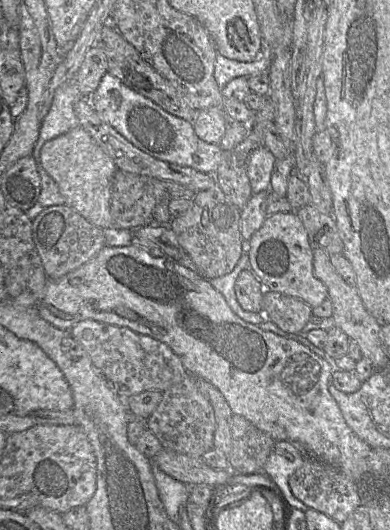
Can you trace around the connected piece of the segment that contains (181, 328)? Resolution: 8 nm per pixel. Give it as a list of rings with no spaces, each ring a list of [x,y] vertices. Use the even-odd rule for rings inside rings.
[[[135,245],[105,246],[79,268],[60,278],[48,279],[37,308],[42,319],[62,330],[92,319],[128,327],[161,341],[180,358],[187,373],[210,382],[220,391],[233,415],[244,417],[275,441],[299,442],[308,457],[338,468],[357,483],[367,470],[367,457],[372,448],[347,425],[328,390],[333,365],[295,340],[243,321],[207,279],[174,259],[153,257]]]

